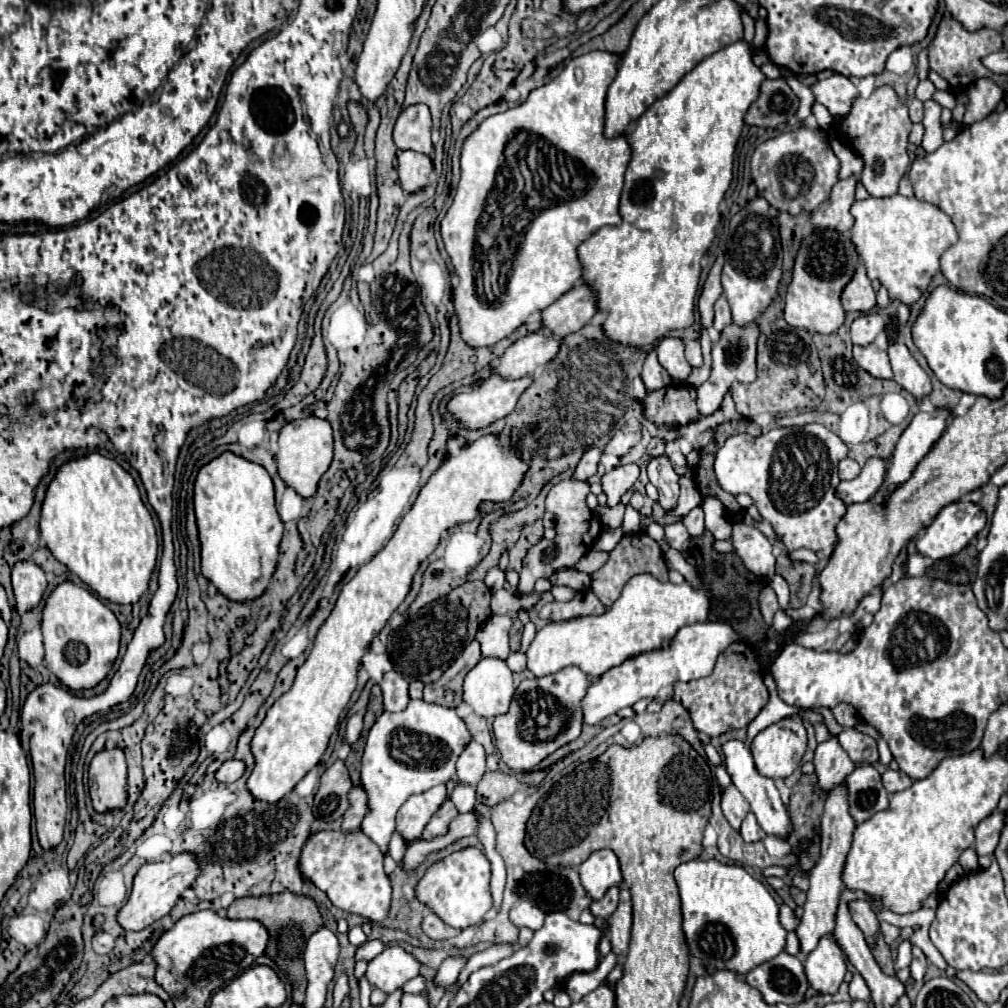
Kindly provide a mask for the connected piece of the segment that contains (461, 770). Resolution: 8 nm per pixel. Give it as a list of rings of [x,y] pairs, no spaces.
[[[471,741],[457,761],[459,781],[467,785],[477,785],[485,773],[485,757],[485,749],[477,741]]]

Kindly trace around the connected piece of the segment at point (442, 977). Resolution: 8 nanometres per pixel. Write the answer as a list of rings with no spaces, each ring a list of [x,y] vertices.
[[[457,955],[457,957],[447,957],[441,967],[437,969],[437,975],[435,975],[435,983],[441,985],[441,987],[449,987],[451,983],[455,983],[455,979],[459,977],[461,969],[465,967],[467,963],[467,957],[463,955]]]

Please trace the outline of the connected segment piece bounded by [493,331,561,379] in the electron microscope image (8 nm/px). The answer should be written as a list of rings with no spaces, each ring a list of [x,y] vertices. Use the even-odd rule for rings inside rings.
[[[545,331],[531,333],[515,341],[501,357],[499,367],[495,367],[493,371],[505,379],[529,377],[535,373],[537,367],[547,365],[557,355],[559,347],[561,347],[559,337]]]

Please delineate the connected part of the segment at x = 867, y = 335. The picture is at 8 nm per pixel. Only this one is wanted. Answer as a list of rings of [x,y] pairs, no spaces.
[[[871,311],[871,313],[865,313],[861,317],[857,317],[851,325],[851,339],[855,345],[871,345],[875,341],[875,337],[885,329],[885,319]]]

